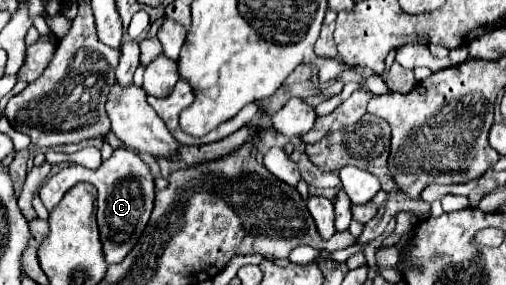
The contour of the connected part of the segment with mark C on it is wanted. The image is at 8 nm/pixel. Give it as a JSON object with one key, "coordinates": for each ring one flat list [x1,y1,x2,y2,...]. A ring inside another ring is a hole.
{"coordinates":[[118,147,110,159,102,161,98,169,86,169,86,167,66,167,58,171,54,177,50,177,38,191,44,207,50,211,54,209,64,193,74,187,78,181,88,181,96,185,98,189,98,227,100,227,100,237,106,253,108,263,120,263,130,249,136,245,138,237,148,225,150,213,154,209,154,197,156,197,156,185,150,167,130,149]]}

